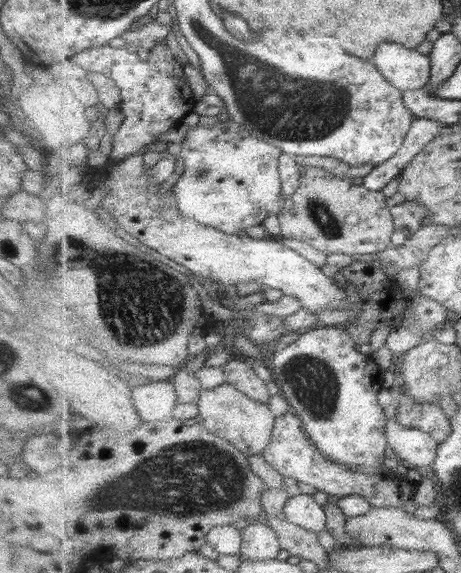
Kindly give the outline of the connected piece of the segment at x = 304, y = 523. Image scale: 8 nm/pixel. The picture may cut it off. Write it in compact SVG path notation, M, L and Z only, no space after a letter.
M309 494L295 495L289 499L284 514L289 522L314 533L323 532L327 528L325 509Z

